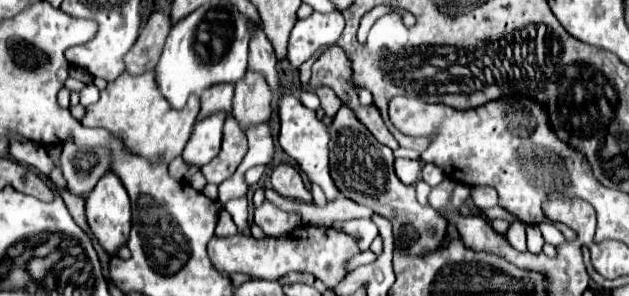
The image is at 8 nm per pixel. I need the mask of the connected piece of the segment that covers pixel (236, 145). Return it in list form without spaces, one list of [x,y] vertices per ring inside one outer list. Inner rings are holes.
[[[229,115],[225,121],[225,129],[223,129],[221,153],[213,161],[201,167],[201,173],[205,175],[207,183],[219,185],[225,179],[229,179],[235,173],[235,169],[239,167],[239,163],[243,161],[245,153],[247,153],[247,137],[239,129],[237,121]]]

